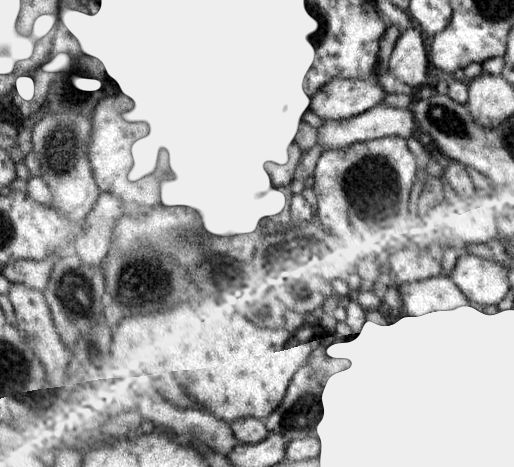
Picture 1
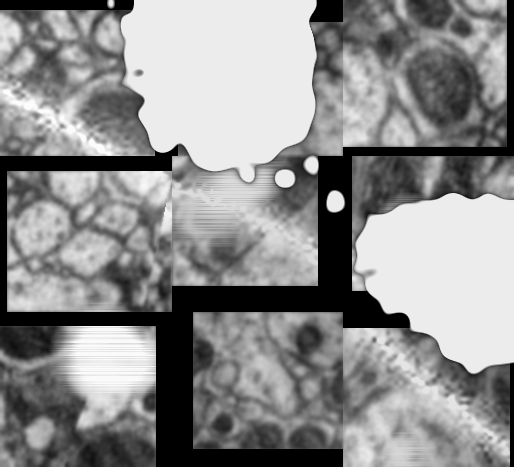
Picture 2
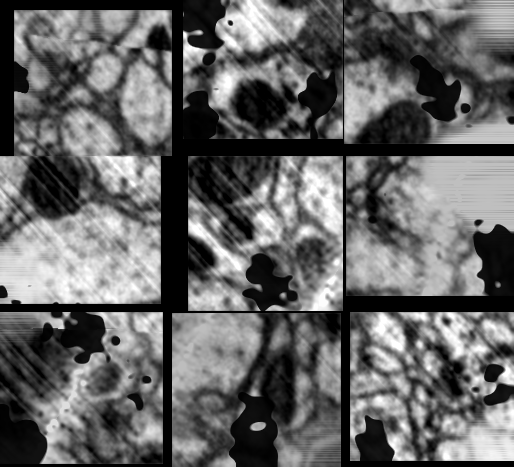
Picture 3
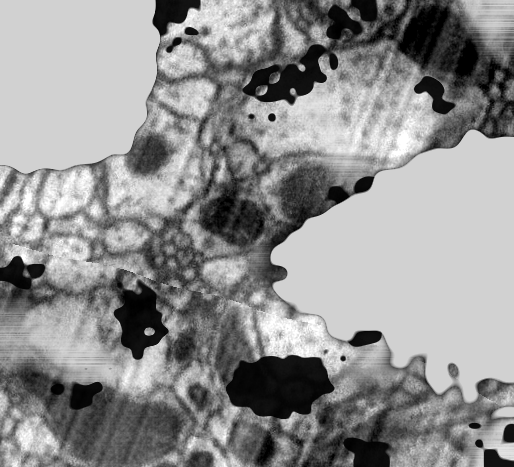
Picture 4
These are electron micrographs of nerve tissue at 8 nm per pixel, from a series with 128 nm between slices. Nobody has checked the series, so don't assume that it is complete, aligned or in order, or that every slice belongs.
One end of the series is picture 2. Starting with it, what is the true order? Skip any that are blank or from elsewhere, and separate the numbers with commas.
2, 1, 4, 3

